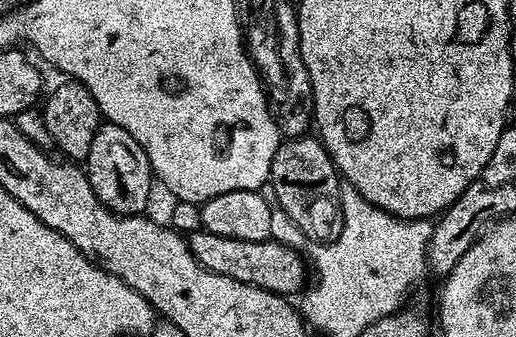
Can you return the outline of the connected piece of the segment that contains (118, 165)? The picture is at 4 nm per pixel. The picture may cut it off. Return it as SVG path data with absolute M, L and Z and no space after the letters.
M108 122L102 123L95 138L91 138L91 150L87 150L83 167L99 202L103 202L103 206L111 209L116 216L139 216L146 211L155 185L153 168L143 146L139 146L127 130Z

